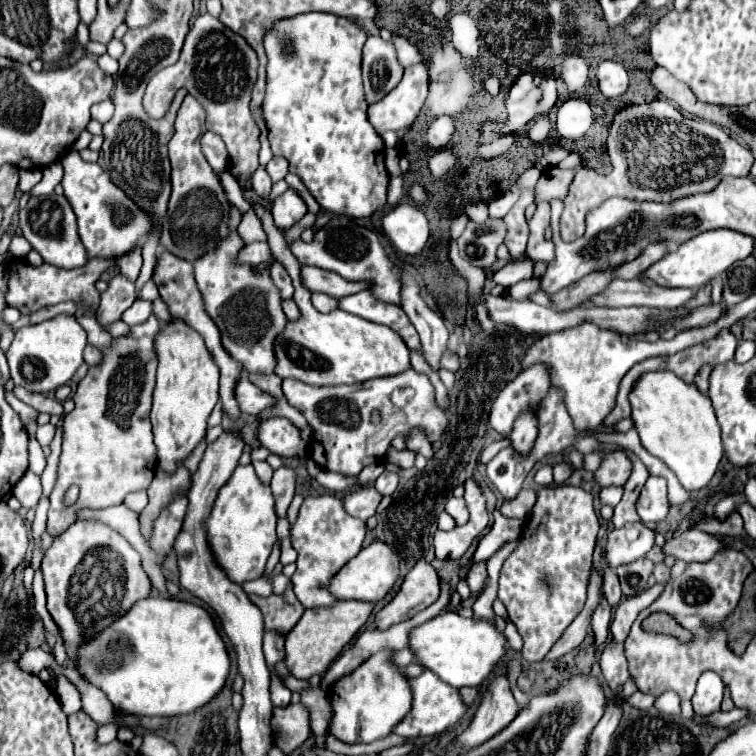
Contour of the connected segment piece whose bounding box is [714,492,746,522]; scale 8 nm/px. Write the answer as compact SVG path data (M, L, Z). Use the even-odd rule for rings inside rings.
M734 492L734 494L728 494L726 498L722 498L716 506L714 506L714 518L716 520L726 520L742 502L746 502L746 496L742 492Z

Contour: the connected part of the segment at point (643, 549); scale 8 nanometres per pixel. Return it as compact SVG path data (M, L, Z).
M642 522L614 528L606 536L604 560L608 560L608 566L612 570L616 570L618 566L630 564L646 556L652 546L654 546L654 532L646 528Z

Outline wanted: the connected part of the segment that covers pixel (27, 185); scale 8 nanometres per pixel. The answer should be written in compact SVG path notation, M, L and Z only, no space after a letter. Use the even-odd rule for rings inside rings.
M20 170L20 184L18 190L20 192L28 192L32 190L42 178L42 170Z

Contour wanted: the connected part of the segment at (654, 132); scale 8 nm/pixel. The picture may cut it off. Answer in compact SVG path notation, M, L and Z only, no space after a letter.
M664 100L620 108L608 128L606 150L612 162L610 174L604 176L594 170L576 172L560 218L562 238L584 234L586 214L610 196L674 202L678 198L714 190L724 176L748 176L754 162L752 152L738 144L722 128L704 120L690 120Z

